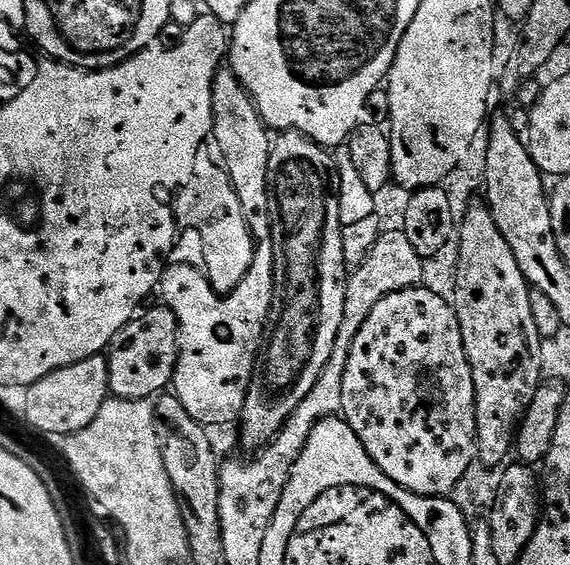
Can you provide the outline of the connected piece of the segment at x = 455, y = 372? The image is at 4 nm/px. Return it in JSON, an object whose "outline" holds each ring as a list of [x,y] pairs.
{"outline":[[[422,285],[408,287],[406,291],[389,293],[389,297],[377,301],[369,315],[365,317],[363,324],[359,326],[358,331],[350,336],[350,339],[351,348],[346,348],[347,360],[341,377],[341,405],[339,406],[341,417],[353,429],[353,433],[357,433],[357,437],[369,453],[369,457],[397,485],[401,485],[418,495],[450,496],[461,480],[461,475],[465,473],[466,467],[473,460],[473,452],[476,450],[474,381],[470,361],[467,360],[466,350],[463,347],[461,327],[458,323],[458,317],[455,315],[455,308],[446,298],[430,292]]]}

